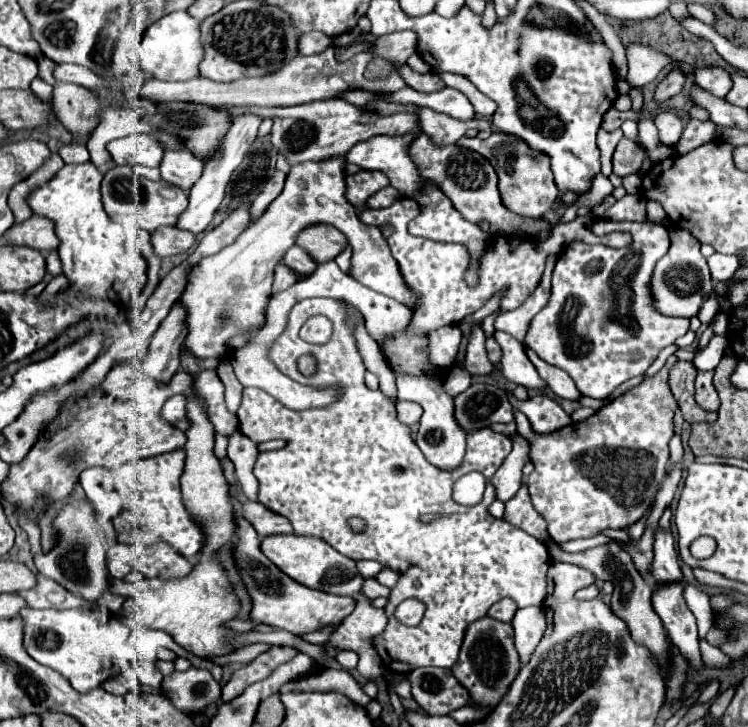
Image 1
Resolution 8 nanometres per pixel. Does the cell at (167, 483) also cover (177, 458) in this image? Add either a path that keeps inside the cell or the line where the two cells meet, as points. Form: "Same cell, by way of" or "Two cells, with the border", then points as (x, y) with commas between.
Same cell, by way of (170, 471)

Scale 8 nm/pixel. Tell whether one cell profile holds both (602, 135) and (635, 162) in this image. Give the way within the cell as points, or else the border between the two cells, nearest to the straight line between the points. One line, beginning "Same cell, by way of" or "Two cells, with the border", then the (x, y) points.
Two cells, with the border (612, 172), (612, 156), (615, 152), (615, 149), (617, 148), (617, 145), (619, 144), (619, 141), (624, 136)

